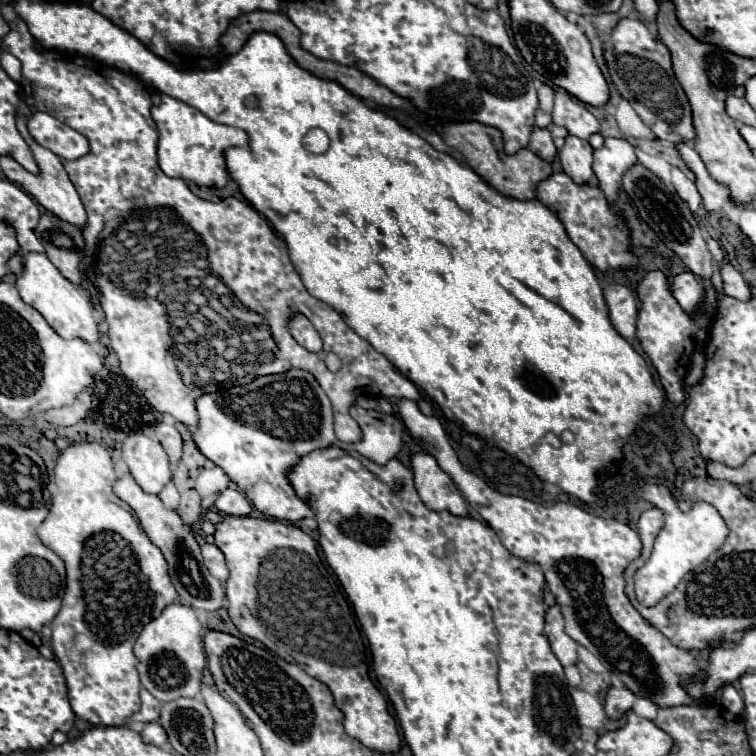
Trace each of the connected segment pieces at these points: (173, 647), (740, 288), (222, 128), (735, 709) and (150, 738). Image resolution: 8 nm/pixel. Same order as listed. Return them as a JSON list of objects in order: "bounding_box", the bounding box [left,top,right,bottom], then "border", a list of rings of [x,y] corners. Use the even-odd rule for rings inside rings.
[{"bounding_box":[135,603,205,701],"border":[[[183,603],[167,605],[159,617],[149,621],[135,641],[135,657],[139,659],[137,671],[141,685],[159,701],[173,701],[177,697],[197,697],[201,687],[201,671],[205,669],[205,649],[203,649],[203,625],[199,623],[195,611]]]},{"bounding_box":[721,263,751,301],"border":[[[729,263],[721,265],[721,279],[723,279],[723,291],[725,291],[725,295],[735,297],[739,301],[749,301],[751,299],[749,285],[745,283],[745,279],[741,277],[741,273],[733,265],[729,265]]]},{"bounding_box":[151,95,249,187],"border":[[[161,95],[161,105],[151,107],[151,117],[159,131],[157,159],[159,167],[167,177],[179,177],[205,187],[225,187],[229,173],[225,167],[223,151],[229,147],[247,147],[249,137],[245,131],[229,125],[221,125],[205,117],[195,107],[189,107],[169,95]]]},{"bounding_box":[721,685,745,715],"border":[[[725,685],[725,687],[721,689],[721,705],[723,705],[727,711],[735,713],[735,715],[741,715],[743,709],[745,709],[743,697],[739,695],[739,691],[737,691],[733,685]]]},{"bounding_box":[141,723,167,745],"border":[[[147,723],[141,731],[143,741],[151,743],[151,745],[163,745],[167,743],[167,733],[163,731],[163,727],[159,723]]]}]

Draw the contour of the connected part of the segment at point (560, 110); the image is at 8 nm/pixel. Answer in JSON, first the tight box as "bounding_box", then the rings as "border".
{"bounding_box":[553,87,601,139],"border":[[[555,87],[553,123],[565,127],[569,135],[575,135],[579,139],[589,139],[593,133],[599,133],[601,129],[599,121],[589,113],[589,109],[559,87]]]}

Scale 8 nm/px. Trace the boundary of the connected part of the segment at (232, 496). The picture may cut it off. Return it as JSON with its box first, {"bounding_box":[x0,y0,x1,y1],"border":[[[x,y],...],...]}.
{"bounding_box":[215,489,253,515],"border":[[[225,489],[217,501],[215,507],[219,513],[223,515],[249,515],[253,511],[253,505],[247,501],[247,497],[243,493],[239,493],[237,489]]]}

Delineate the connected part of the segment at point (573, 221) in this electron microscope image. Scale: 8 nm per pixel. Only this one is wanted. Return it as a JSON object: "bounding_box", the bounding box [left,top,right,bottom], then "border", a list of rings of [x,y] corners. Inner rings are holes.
{"bounding_box":[537,173,637,271],"border":[[[553,173],[549,179],[541,181],[537,187],[537,199],[557,213],[559,221],[563,223],[567,237],[579,247],[583,257],[601,271],[611,269],[625,269],[635,267],[637,259],[629,251],[631,233],[625,225],[625,219],[619,217],[607,203],[603,191],[591,185],[575,185],[573,179],[565,173]]]}

